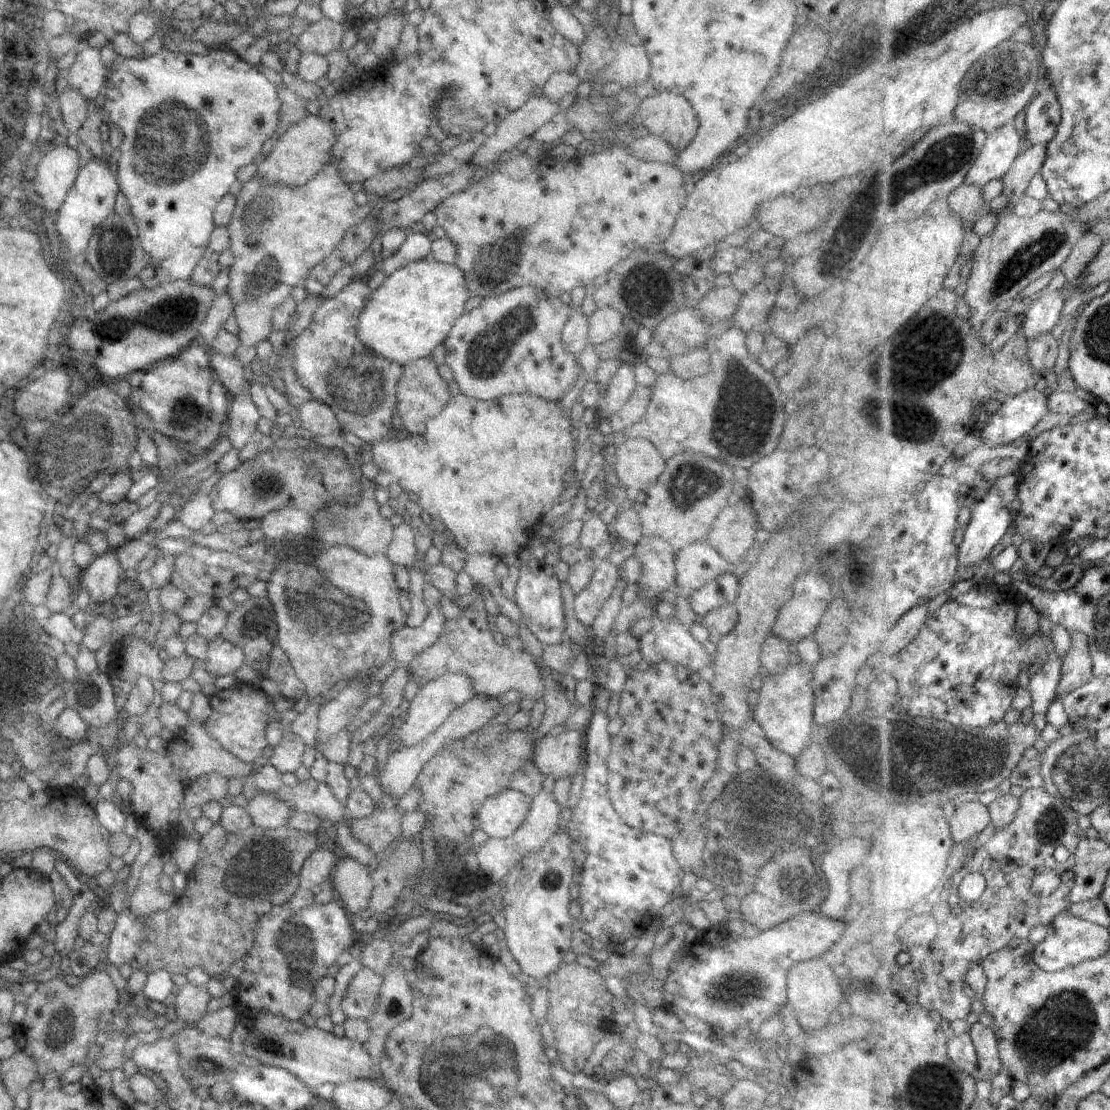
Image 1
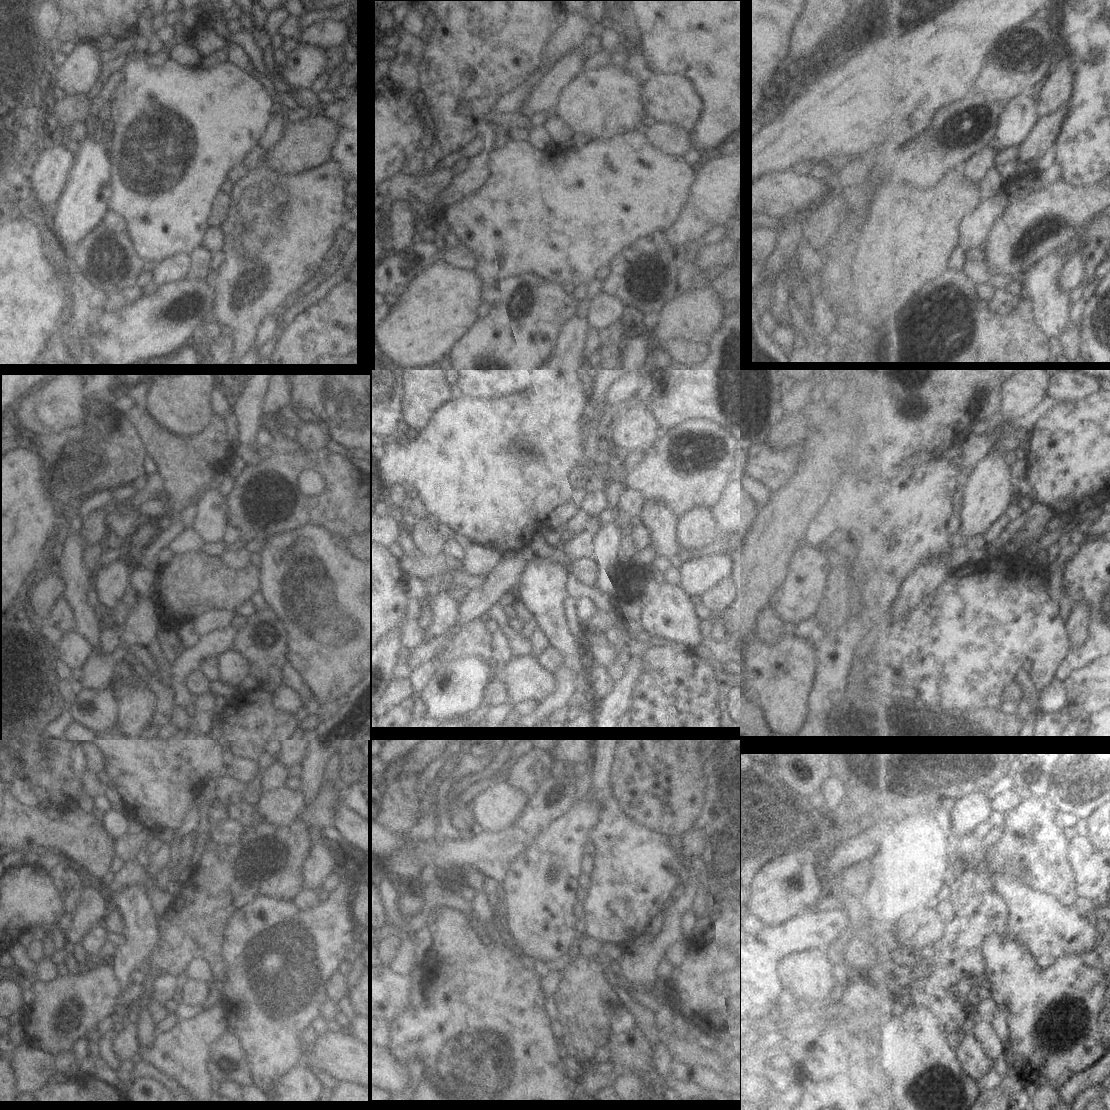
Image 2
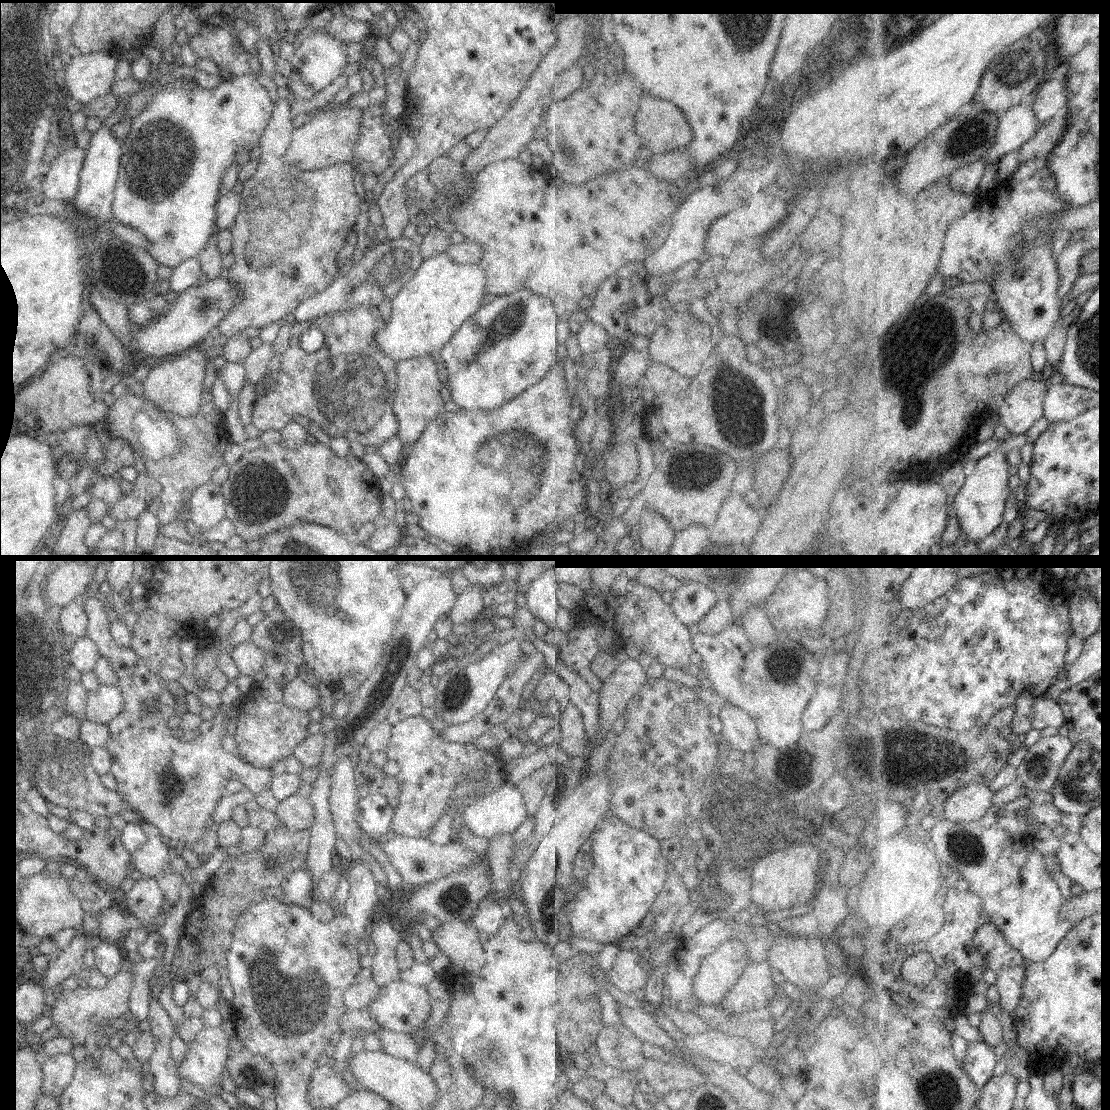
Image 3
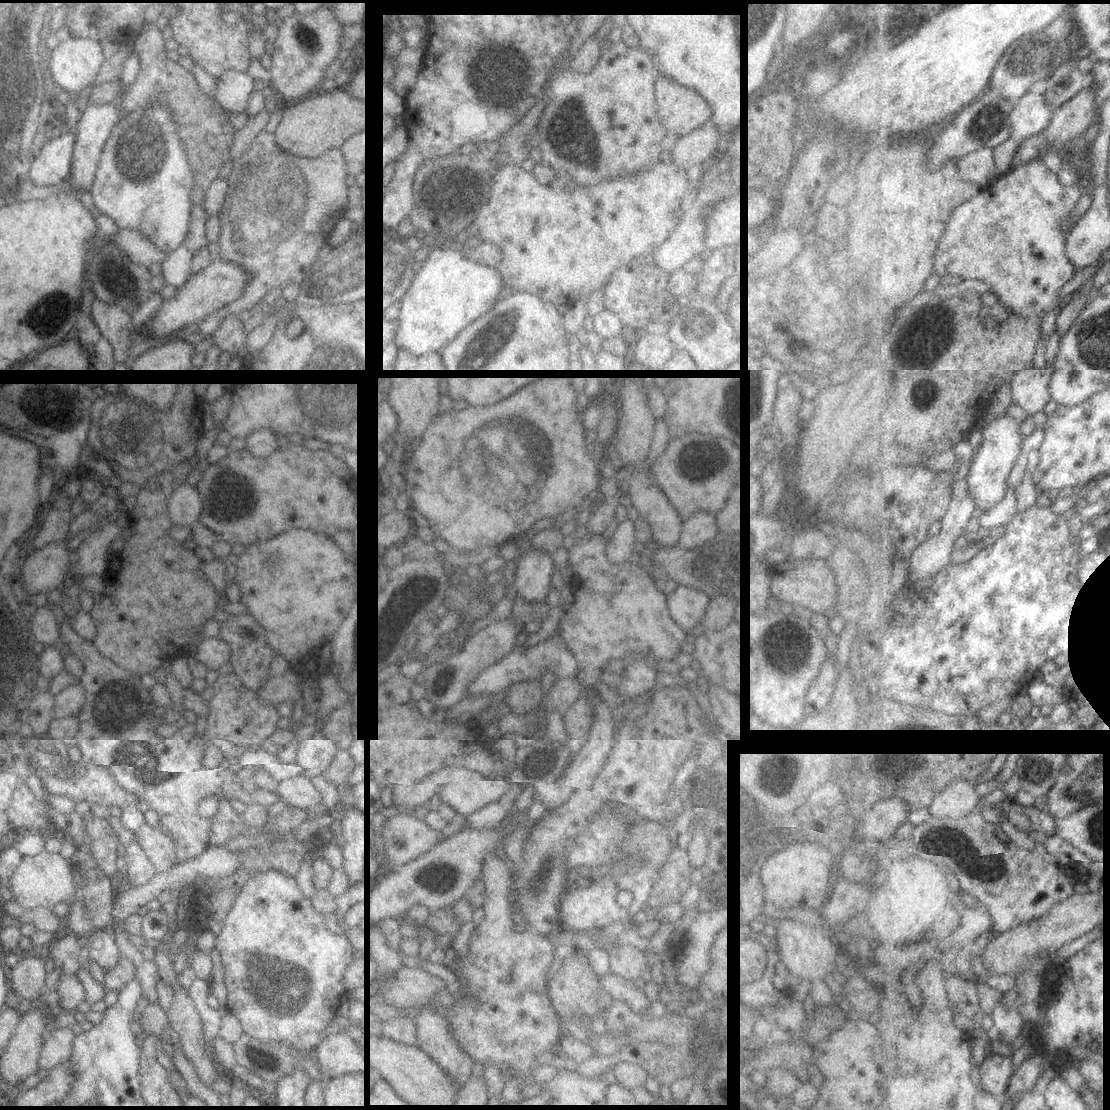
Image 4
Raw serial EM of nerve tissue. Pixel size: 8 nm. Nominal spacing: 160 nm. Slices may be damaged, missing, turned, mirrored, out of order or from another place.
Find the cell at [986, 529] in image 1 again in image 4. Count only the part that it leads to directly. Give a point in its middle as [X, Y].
[988, 477]

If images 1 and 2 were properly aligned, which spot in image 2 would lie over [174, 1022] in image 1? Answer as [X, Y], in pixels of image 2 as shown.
[175, 1023]

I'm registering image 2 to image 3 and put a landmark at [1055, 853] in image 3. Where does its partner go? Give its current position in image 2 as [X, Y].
[1058, 851]

